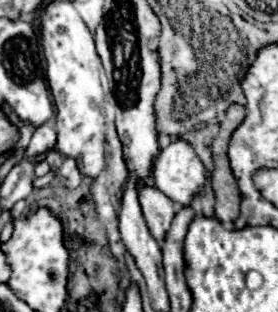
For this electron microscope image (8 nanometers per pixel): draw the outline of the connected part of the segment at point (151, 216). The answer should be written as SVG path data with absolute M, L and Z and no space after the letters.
M149 186L139 188L139 202L141 202L149 232L153 234L153 238L157 242L163 242L177 210L179 210L177 204L173 200L169 200L167 196L163 196L163 192L159 192L157 188L149 188Z

